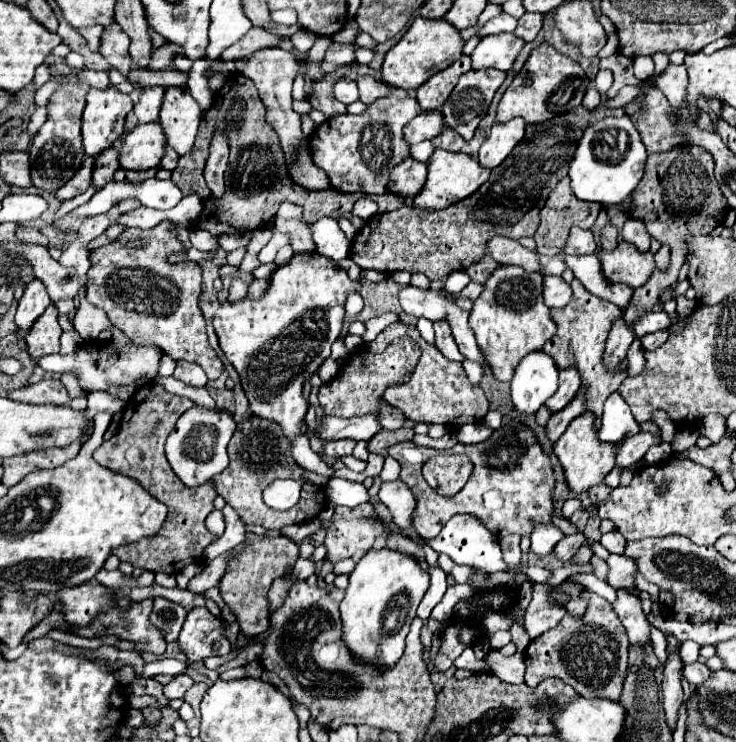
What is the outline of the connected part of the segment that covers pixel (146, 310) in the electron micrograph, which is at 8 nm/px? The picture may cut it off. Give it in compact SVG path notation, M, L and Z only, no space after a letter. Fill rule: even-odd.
M162 222L152 230L128 228L122 236L90 254L92 268L88 270L86 296L88 302L102 308L120 332L138 344L156 344L164 354L174 360L188 360L202 366L208 380L220 378L224 366L206 338L204 316L198 306L200 298L200 268L194 262L170 264L166 256L182 244L170 232L170 224ZM122 240L148 240L146 248L126 248Z

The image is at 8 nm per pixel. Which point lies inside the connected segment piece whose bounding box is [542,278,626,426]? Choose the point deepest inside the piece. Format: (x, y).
(583, 324)

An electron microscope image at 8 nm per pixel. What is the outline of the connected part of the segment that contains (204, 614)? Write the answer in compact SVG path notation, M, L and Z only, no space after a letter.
M194 608L188 612L178 636L178 646L186 654L188 662L226 656L230 652L230 642L222 634L222 622L214 618L208 608Z

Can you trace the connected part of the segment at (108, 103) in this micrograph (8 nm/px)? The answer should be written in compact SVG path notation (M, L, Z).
M114 86L108 90L90 88L88 104L82 116L82 138L86 156L96 158L110 148L124 132L124 118L132 110L132 98L118 92Z

